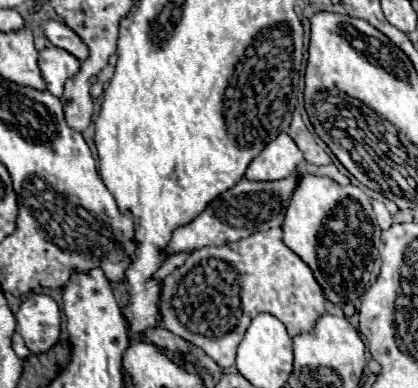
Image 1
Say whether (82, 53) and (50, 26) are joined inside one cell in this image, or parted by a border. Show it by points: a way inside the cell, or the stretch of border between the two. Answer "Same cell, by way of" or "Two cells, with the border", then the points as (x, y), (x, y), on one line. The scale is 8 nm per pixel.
Same cell, by way of (72, 37)

